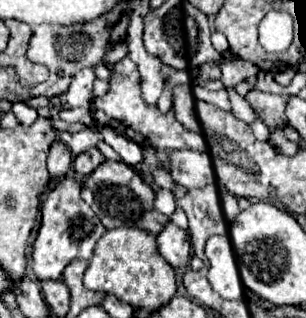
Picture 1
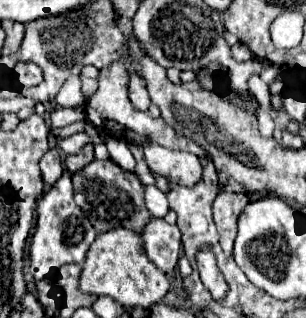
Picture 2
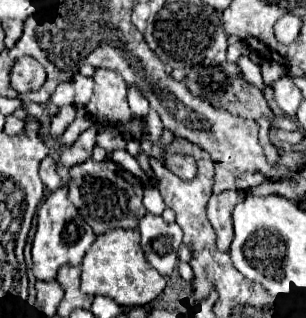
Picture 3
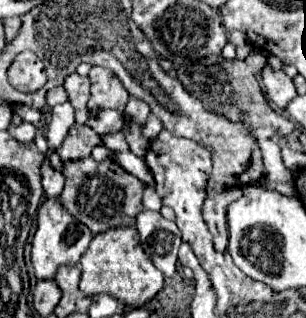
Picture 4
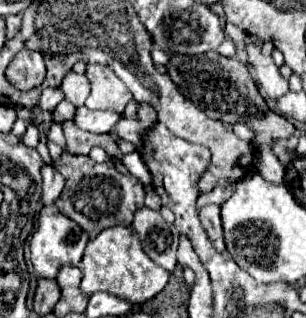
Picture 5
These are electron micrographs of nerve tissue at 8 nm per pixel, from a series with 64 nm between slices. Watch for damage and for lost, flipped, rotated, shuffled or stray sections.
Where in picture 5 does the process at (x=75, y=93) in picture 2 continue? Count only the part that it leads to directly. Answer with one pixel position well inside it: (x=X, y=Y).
(x=49, y=100)

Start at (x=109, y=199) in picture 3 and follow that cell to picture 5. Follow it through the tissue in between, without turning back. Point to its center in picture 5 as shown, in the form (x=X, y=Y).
(x=97, y=196)

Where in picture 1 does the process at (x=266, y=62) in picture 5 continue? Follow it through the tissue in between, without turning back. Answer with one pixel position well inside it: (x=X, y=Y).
(x=299, y=110)

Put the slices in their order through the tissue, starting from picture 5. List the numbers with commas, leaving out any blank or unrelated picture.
5, 4, 3, 2, 1

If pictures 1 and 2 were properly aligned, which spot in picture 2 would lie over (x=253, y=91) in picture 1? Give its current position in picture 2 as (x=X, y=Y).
(x=262, y=89)

